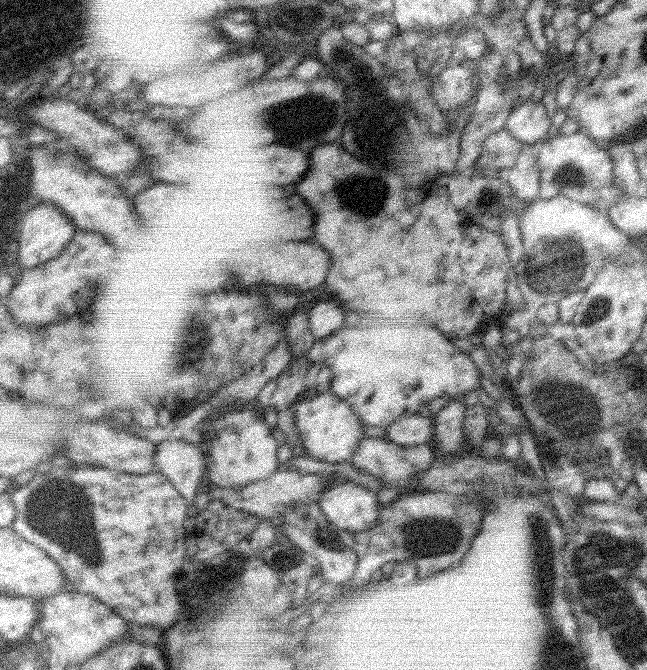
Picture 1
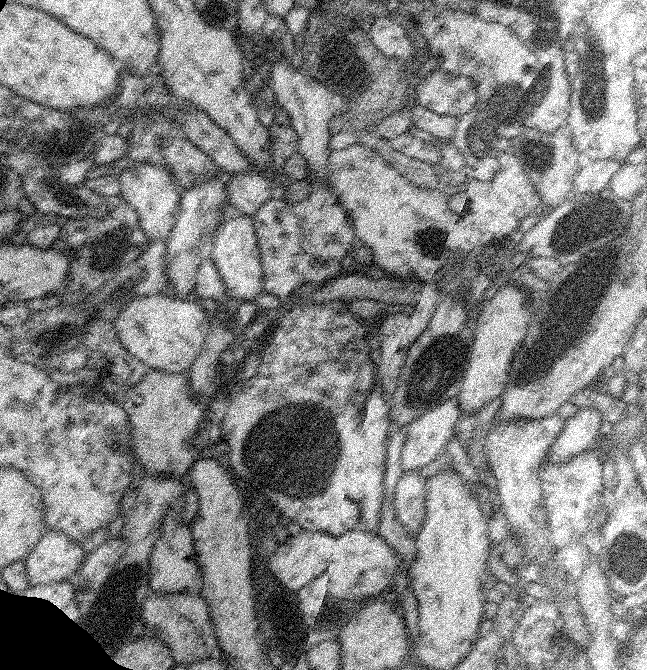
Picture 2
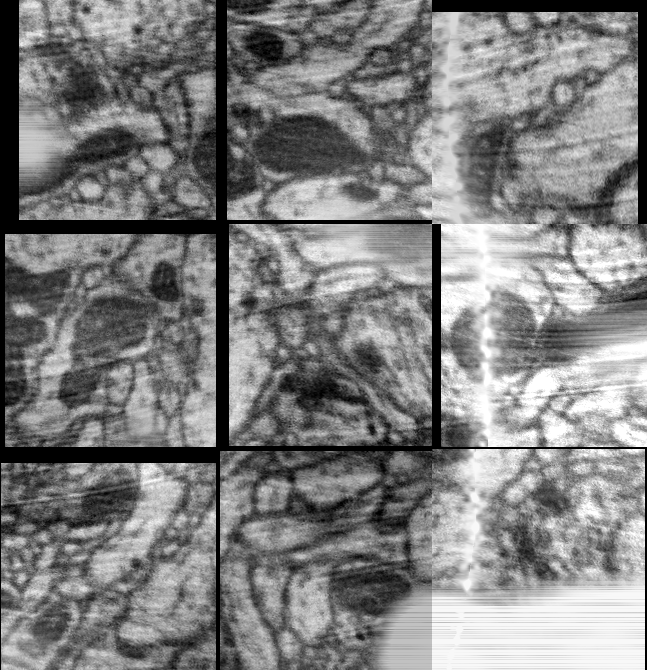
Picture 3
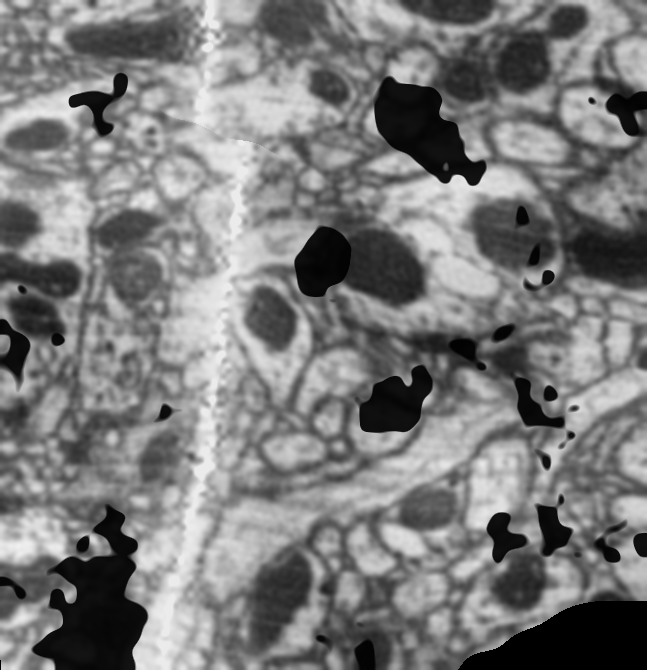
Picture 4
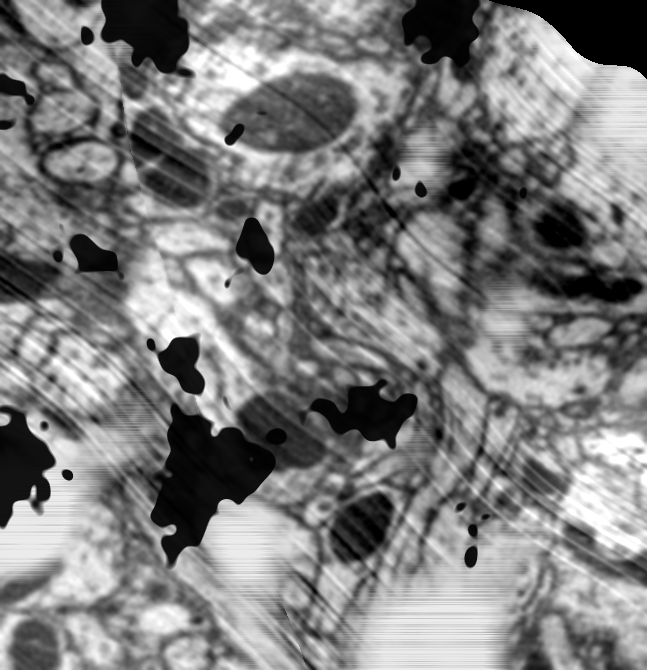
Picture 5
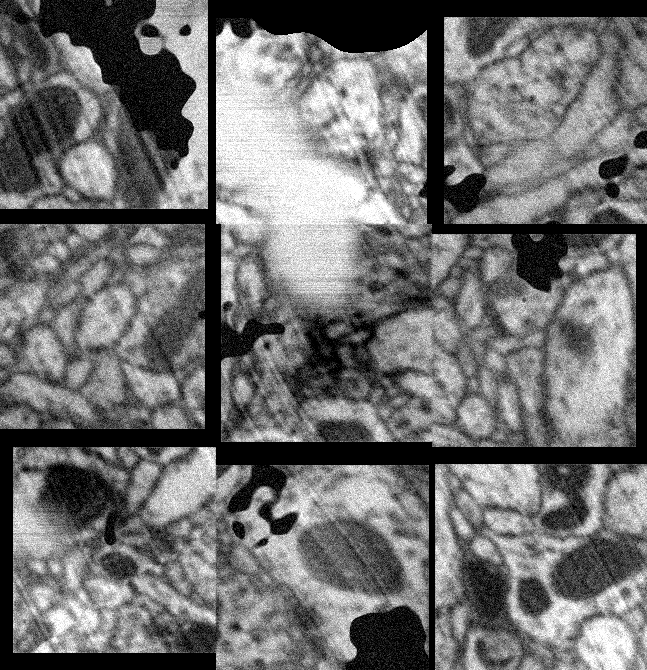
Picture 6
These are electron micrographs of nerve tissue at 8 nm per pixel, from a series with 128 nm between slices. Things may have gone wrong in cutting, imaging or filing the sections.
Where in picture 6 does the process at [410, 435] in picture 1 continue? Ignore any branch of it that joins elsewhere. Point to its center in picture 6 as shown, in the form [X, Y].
[250, 224]

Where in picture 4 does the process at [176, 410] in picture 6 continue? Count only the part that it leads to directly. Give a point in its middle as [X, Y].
[369, 558]

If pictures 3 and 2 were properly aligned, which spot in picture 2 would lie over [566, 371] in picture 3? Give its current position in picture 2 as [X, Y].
[222, 514]

